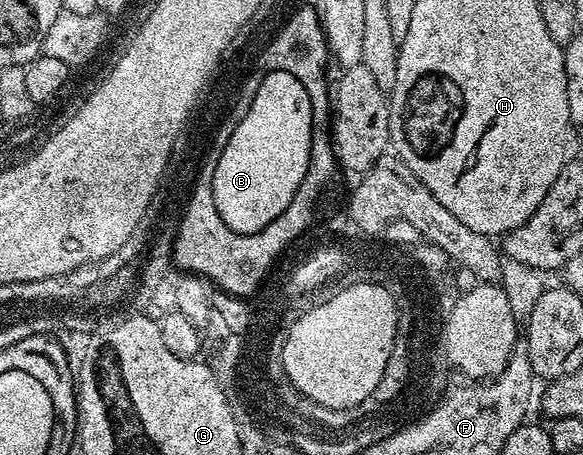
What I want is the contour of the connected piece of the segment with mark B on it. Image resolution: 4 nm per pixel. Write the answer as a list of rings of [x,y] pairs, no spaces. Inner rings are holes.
[[[284,71],[266,72],[249,108],[249,113],[242,118],[236,129],[226,136],[225,142],[213,163],[215,172],[211,175],[209,191],[213,195],[213,201],[217,205],[217,213],[221,217],[221,221],[225,221],[225,225],[229,225],[229,229],[233,229],[239,235],[257,233],[261,229],[265,229],[265,225],[269,225],[269,221],[273,221],[277,217],[281,217],[281,213],[285,213],[285,205],[289,205],[289,201],[293,200],[293,193],[297,193],[297,185],[301,185],[301,177],[305,177],[305,169],[309,165],[310,129],[310,101],[309,93],[305,93],[305,85],[301,85],[301,81],[297,81],[297,77],[293,77],[293,73],[285,73]]]

